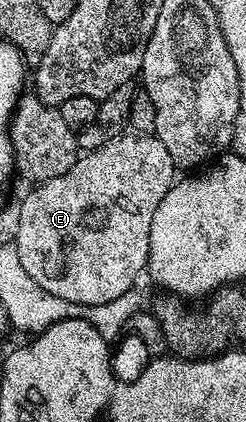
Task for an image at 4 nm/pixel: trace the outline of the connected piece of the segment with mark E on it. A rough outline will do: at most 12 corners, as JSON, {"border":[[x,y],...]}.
{"border":[[126,134],[36,185],[19,262],[69,302],[111,302],[147,268],[175,182]]}

